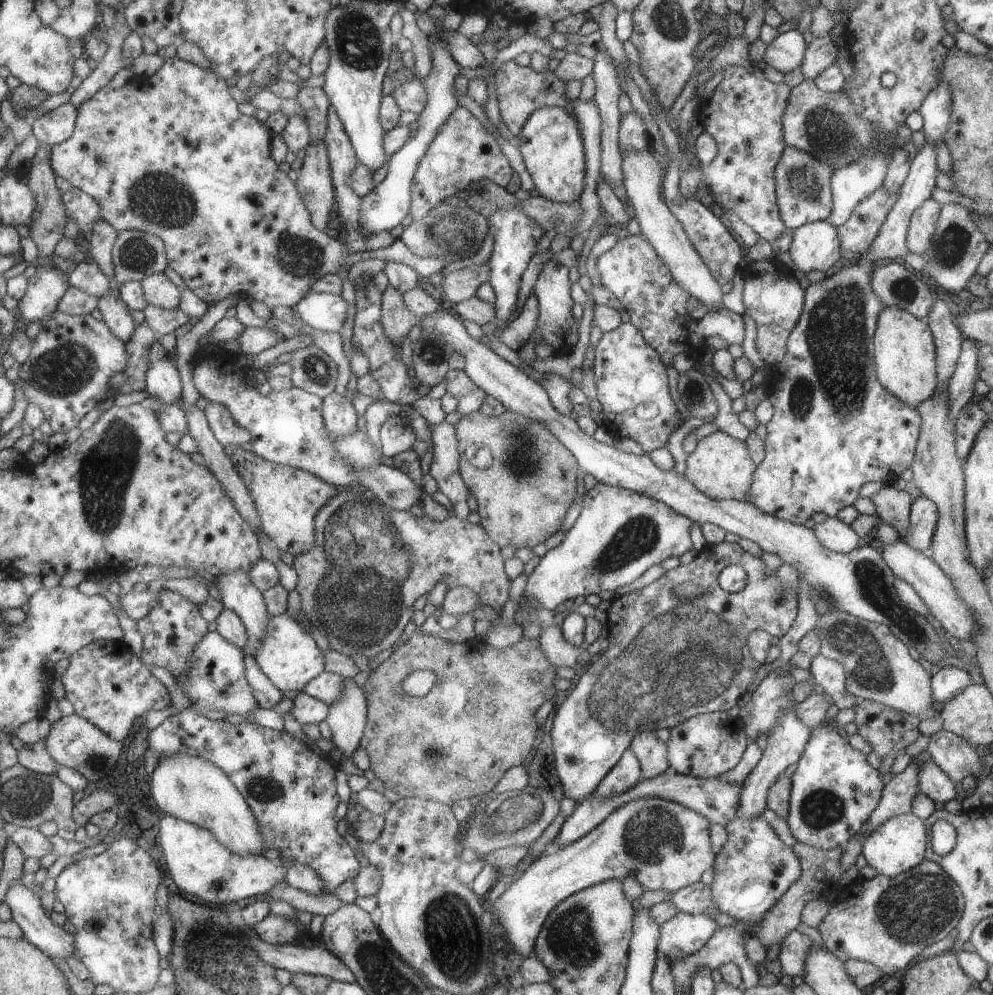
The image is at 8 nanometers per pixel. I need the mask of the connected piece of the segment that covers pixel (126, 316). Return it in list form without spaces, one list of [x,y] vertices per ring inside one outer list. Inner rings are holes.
[[[118,291],[102,296],[98,302],[98,308],[109,328],[127,343],[138,324],[131,316],[129,305],[120,297]]]

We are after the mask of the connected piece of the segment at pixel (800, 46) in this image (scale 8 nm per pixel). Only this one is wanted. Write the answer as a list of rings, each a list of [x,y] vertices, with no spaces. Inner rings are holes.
[[[797,29],[783,32],[766,45],[763,64],[781,73],[789,72],[802,63],[805,44]]]

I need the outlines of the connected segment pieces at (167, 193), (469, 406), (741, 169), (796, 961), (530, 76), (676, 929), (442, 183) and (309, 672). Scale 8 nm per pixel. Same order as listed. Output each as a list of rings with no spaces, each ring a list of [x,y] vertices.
[[[176,56],[166,59],[166,63],[159,69],[159,72],[156,72],[152,84],[149,84],[145,78],[135,78],[135,80],[131,79],[131,82],[118,89],[103,87],[91,100],[80,106],[76,131],[64,143],[52,146],[51,164],[59,177],[68,180],[75,188],[81,189],[98,202],[102,210],[102,218],[109,222],[118,233],[137,229],[162,238],[166,242],[170,266],[185,279],[187,287],[209,304],[218,303],[229,295],[240,295],[261,301],[271,310],[275,306],[281,305],[293,308],[309,293],[312,284],[323,275],[337,273],[343,260],[346,260],[349,267],[354,262],[368,258],[395,261],[412,268],[420,277],[427,277],[431,273],[439,272],[441,268],[447,265],[443,257],[418,257],[414,255],[399,239],[395,239],[385,248],[348,254],[344,243],[342,244],[327,236],[312,224],[311,216],[308,209],[305,208],[295,184],[291,184],[289,176],[282,172],[279,164],[271,158],[269,149],[270,142],[273,142],[273,135],[274,133],[269,131],[267,124],[257,120],[253,115],[247,116],[239,110],[239,104],[231,96],[229,84],[223,77],[219,77],[213,71],[205,70],[203,66]]]
[[[449,369],[443,379],[446,382],[446,392],[457,399],[456,410],[461,415],[480,410],[486,392],[483,392],[464,371]]]
[[[727,65],[712,95],[698,107],[697,122],[713,137],[718,150],[702,171],[719,206],[732,210],[735,219],[752,228],[759,239],[775,246],[774,240],[787,229],[778,213],[774,168],[785,146],[781,115],[790,87],[785,83],[769,82],[761,69],[751,67],[749,72],[743,67]]]
[[[795,929],[785,936],[780,942],[780,953],[775,962],[781,975],[802,976],[804,958],[811,942],[807,935],[801,934]]]
[[[511,59],[505,61],[496,69],[493,79],[500,117],[509,132],[515,136],[518,136],[527,118],[537,109],[543,107],[559,107],[569,110],[572,108],[571,102],[564,95],[564,82],[561,82],[555,76],[555,73],[549,70],[536,73],[531,67],[519,66]]]
[[[677,911],[673,918],[659,925],[659,955],[669,962],[680,961],[697,952],[718,928],[718,924],[704,913],[690,915]]]
[[[457,105],[437,127],[433,140],[417,161],[410,184],[406,221],[422,219],[444,200],[449,203],[453,194],[467,189],[469,183],[485,179],[505,187],[509,184],[511,174],[513,171],[509,162],[499,149],[491,131],[486,130],[469,110]]]
[[[283,613],[282,615],[271,615],[270,617],[268,635],[257,648],[258,651],[255,654],[255,658],[263,672],[269,676],[277,688],[280,688],[283,692],[287,692],[287,690],[291,690],[291,692],[294,690],[297,693],[303,691],[305,684],[324,671],[323,653],[315,645],[311,635],[305,632],[305,629],[297,621],[292,620],[289,614]]]

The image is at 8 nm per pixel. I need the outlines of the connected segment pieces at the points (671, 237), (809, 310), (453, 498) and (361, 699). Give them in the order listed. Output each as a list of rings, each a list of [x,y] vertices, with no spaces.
[[[633,151],[621,156],[622,185],[624,186],[640,232],[653,247],[662,263],[669,269],[672,280],[681,285],[689,294],[701,301],[709,310],[723,308],[720,284],[711,276],[708,266],[691,246],[681,223],[671,214],[661,194],[661,172],[652,151]]]
[[[939,82],[923,100],[918,108],[922,118],[922,134],[924,135],[924,144],[918,150],[916,155],[910,160],[910,167],[903,181],[903,184],[899,188],[899,196],[895,201],[895,204],[889,209],[883,224],[878,230],[877,236],[873,239],[871,246],[860,256],[856,257],[850,267],[839,267],[839,269],[831,276],[825,277],[822,281],[815,283],[809,283],[806,289],[804,289],[804,303],[802,306],[801,314],[795,323],[795,326],[789,332],[786,340],[786,351],[783,358],[776,364],[777,380],[771,380],[771,394],[768,399],[771,403],[773,412],[769,422],[765,425],[766,436],[764,443],[764,458],[760,464],[755,467],[752,474],[752,484],[749,485],[749,492],[747,500],[753,503],[755,507],[762,510],[767,515],[776,516],[778,519],[789,521],[796,525],[802,525],[807,518],[811,518],[815,512],[823,512],[828,517],[835,517],[835,514],[845,508],[845,506],[852,505],[859,497],[858,490],[866,482],[881,481],[883,478],[889,476],[899,477],[904,469],[910,468],[912,458],[914,455],[914,448],[918,439],[920,431],[921,419],[916,408],[911,408],[906,404],[903,404],[898,398],[887,392],[885,388],[880,385],[880,382],[876,377],[875,363],[874,363],[874,332],[876,329],[877,313],[884,307],[884,304],[878,300],[877,296],[871,288],[871,275],[876,266],[883,262],[889,262],[893,260],[901,261],[903,256],[907,256],[908,248],[906,247],[906,230],[910,223],[910,216],[916,208],[919,208],[924,200],[932,198],[932,190],[935,187],[935,178],[939,171],[935,164],[935,146],[939,142],[944,142],[944,134],[950,123],[950,106],[951,106],[951,93],[947,85],[943,82]]]
[[[443,420],[427,428],[430,432],[427,449],[431,450],[428,474],[435,480],[438,490],[450,500],[455,516],[465,521],[470,512],[465,500],[470,492],[459,474],[454,426]]]
[[[344,678],[344,695],[330,707],[326,723],[330,728],[330,740],[342,753],[342,761],[351,760],[366,723],[366,698],[352,678]]]

